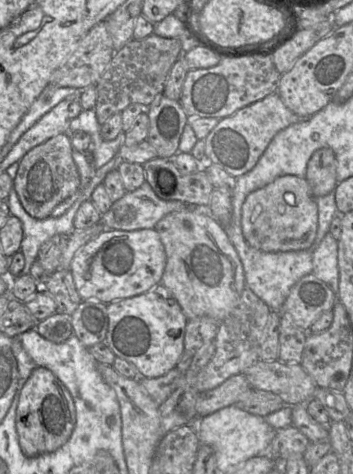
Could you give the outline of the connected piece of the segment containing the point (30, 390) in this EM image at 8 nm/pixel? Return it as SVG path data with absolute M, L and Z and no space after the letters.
M34 369L21 391L16 411L16 430L23 454L36 457L55 452L70 439L75 424L75 404L67 387L49 369Z

